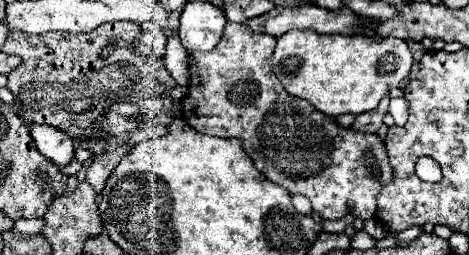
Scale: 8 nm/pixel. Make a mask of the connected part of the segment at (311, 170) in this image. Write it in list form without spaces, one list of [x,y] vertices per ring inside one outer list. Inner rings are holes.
[[[226,22],[226,28],[224,28],[224,36],[222,40],[216,44],[216,48],[208,50],[208,52],[192,52],[190,54],[190,60],[188,60],[188,66],[190,66],[190,86],[188,86],[188,96],[182,100],[182,106],[184,106],[184,120],[188,122],[188,126],[192,126],[196,132],[200,134],[210,134],[210,136],[222,136],[222,138],[240,138],[242,144],[244,144],[244,150],[246,154],[252,158],[252,162],[256,164],[256,168],[274,184],[286,188],[290,194],[304,194],[310,202],[312,202],[312,208],[326,220],[340,220],[346,216],[346,204],[350,202],[354,206],[354,216],[362,218],[362,220],[368,220],[368,218],[374,218],[376,214],[376,196],[380,192],[380,186],[382,184],[388,184],[392,182],[392,166],[388,164],[388,154],[386,154],[386,146],[384,142],[376,136],[376,134],[362,134],[362,132],[352,132],[350,128],[342,128],[334,122],[334,118],[328,118],[324,116],[322,112],[318,112],[316,108],[312,108],[312,104],[308,104],[306,100],[300,100],[300,98],[294,98],[292,94],[288,94],[280,80],[276,78],[276,74],[272,72],[272,52],[274,52],[274,46],[276,46],[276,38],[274,36],[266,36],[266,34],[260,34],[260,32],[252,32],[246,24],[236,24],[236,22]],[[366,154],[372,154],[374,160],[376,160],[376,166],[378,166],[378,174],[380,176],[372,176],[370,170],[366,168]]]

